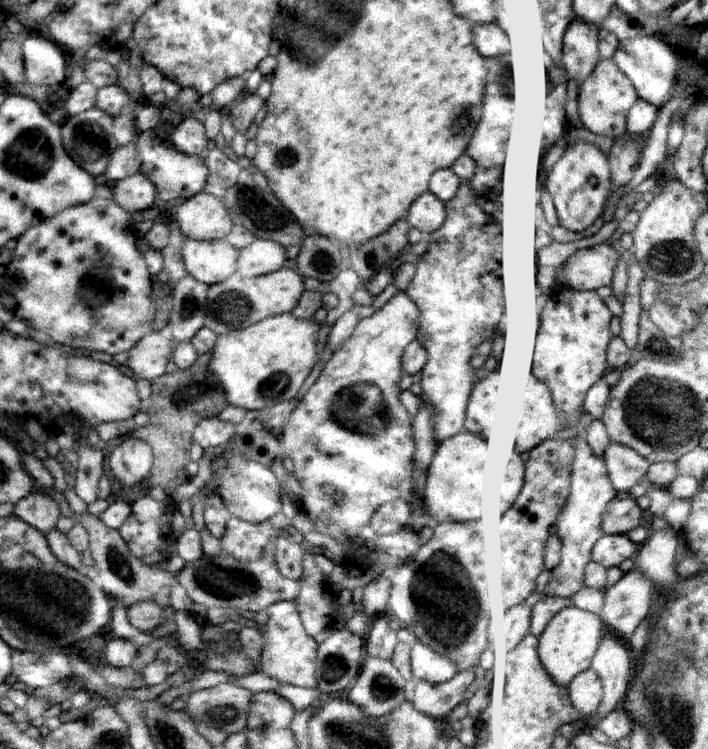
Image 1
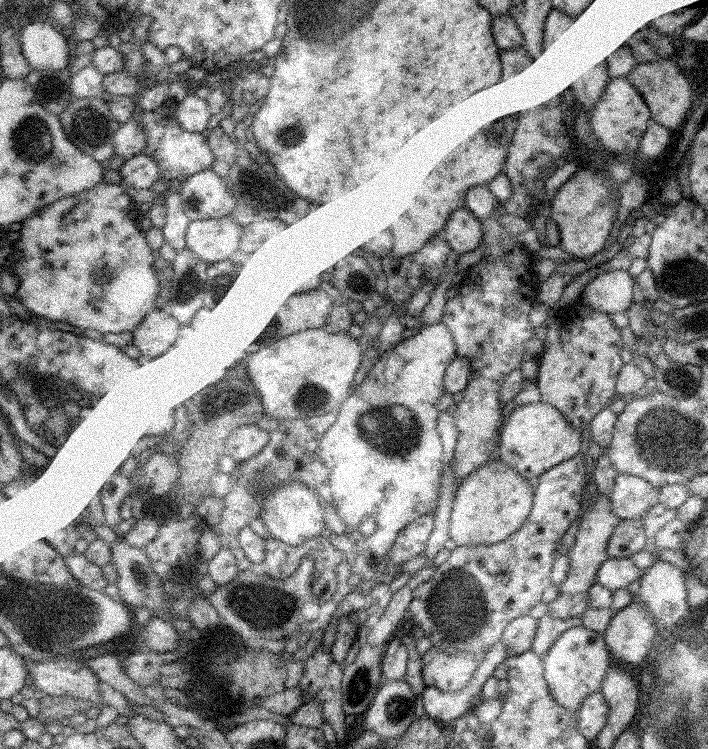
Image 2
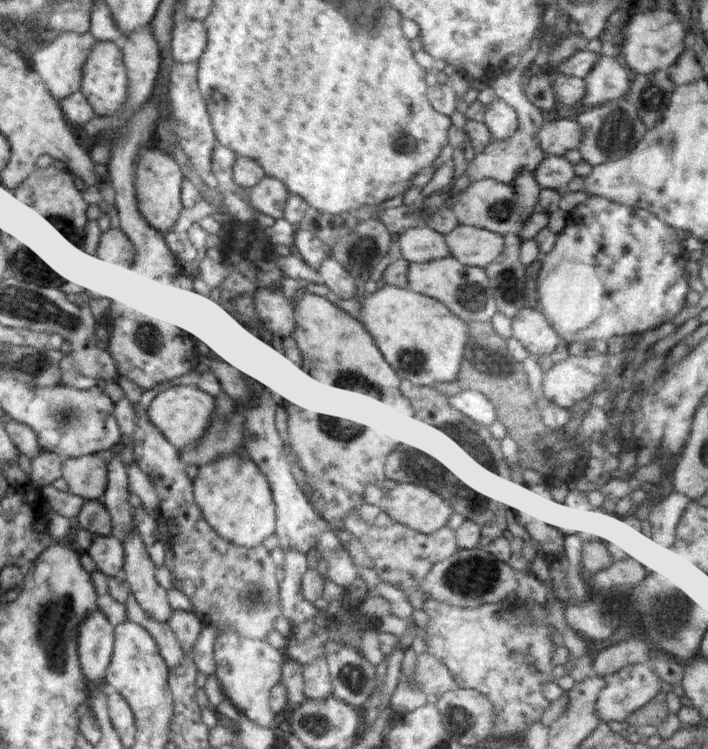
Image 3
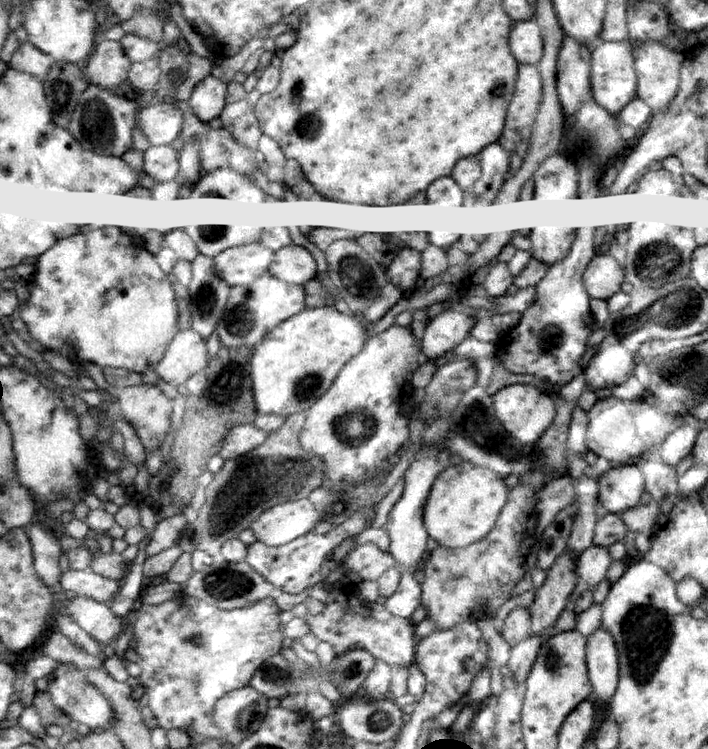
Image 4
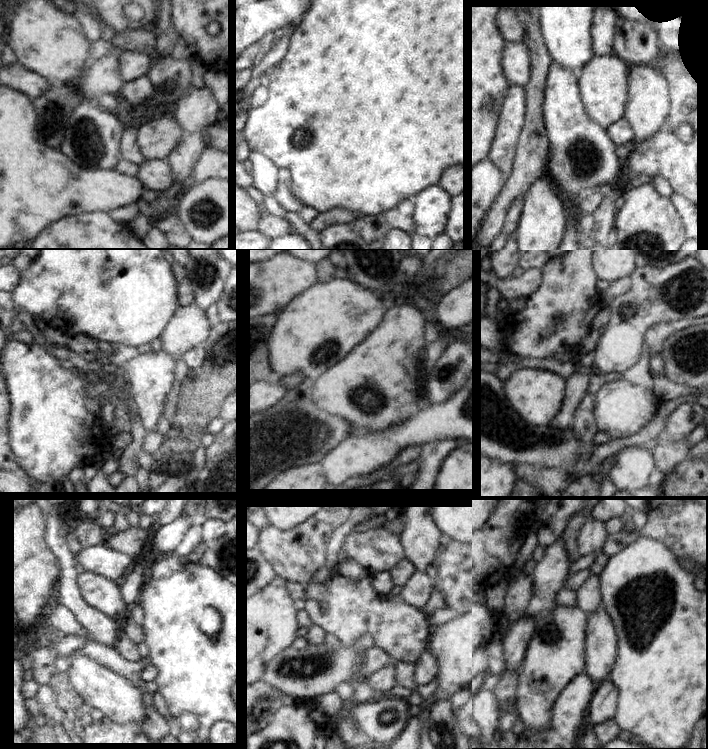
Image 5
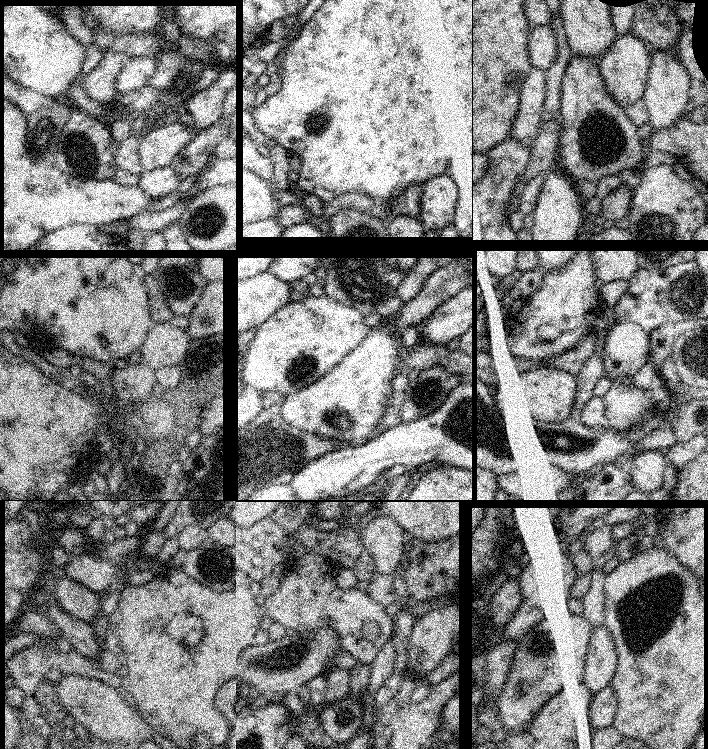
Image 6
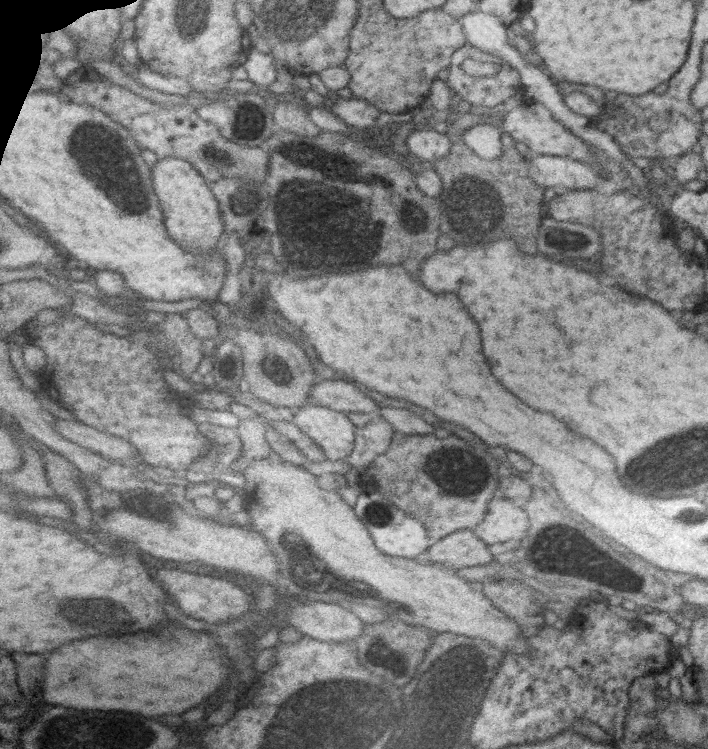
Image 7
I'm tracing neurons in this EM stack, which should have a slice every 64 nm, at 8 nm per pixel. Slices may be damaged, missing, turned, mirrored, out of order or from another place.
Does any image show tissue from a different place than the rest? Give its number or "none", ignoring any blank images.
7

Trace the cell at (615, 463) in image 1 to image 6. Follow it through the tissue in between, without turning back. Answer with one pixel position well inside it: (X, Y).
(647, 471)

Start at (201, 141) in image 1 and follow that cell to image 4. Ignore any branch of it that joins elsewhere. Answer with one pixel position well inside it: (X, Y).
(208, 101)

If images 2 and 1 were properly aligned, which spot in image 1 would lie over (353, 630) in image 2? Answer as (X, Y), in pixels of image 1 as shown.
(326, 607)

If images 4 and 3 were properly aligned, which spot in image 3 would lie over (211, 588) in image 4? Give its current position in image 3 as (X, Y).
(490, 578)

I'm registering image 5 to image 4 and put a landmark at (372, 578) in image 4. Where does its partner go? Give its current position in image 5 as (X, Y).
(382, 569)

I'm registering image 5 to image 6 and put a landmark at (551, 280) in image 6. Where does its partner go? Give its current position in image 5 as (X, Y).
(549, 277)

